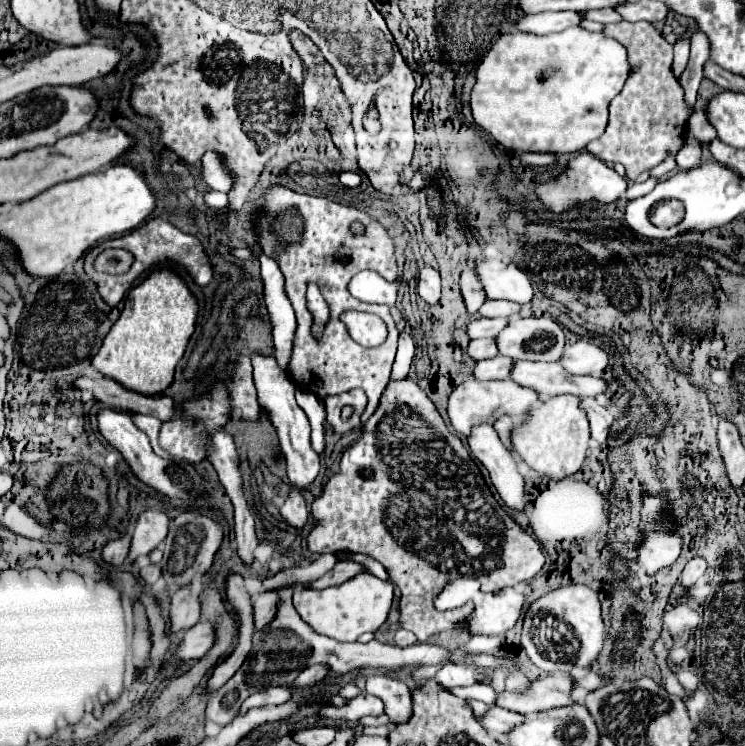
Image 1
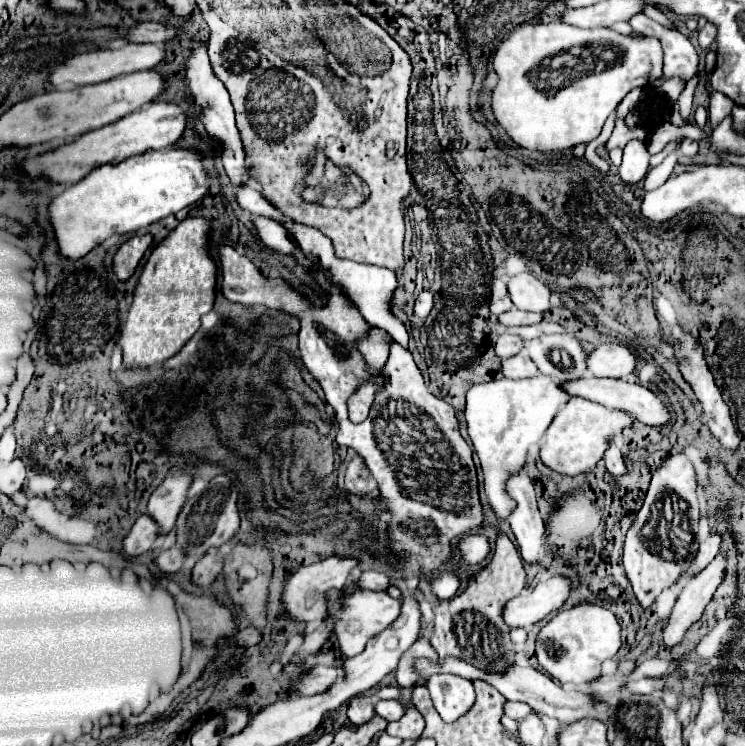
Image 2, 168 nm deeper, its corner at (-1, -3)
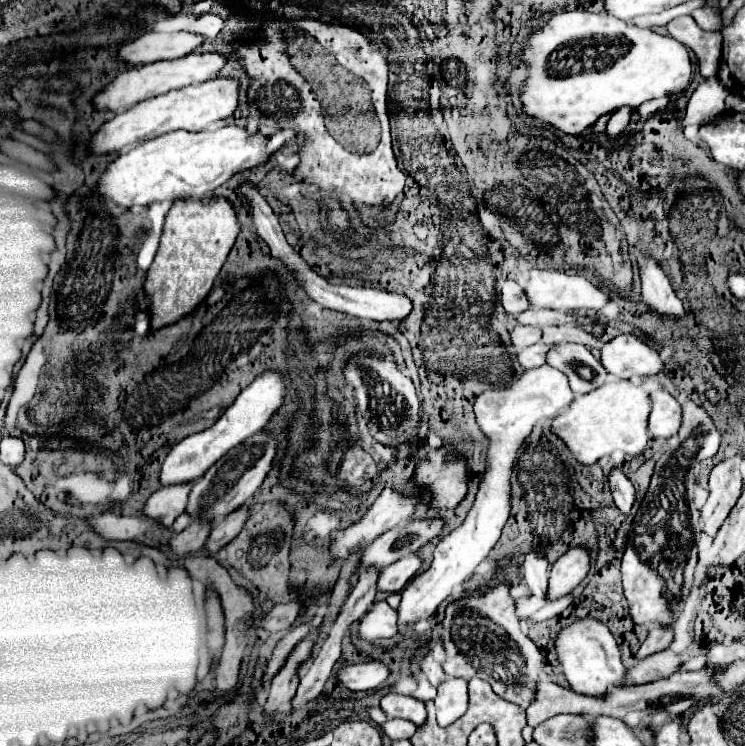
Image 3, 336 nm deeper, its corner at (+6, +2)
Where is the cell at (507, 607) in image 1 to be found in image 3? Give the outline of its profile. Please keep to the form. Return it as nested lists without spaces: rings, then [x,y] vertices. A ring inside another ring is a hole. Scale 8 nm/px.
[[[587,545],[571,547],[567,553],[563,553],[551,573],[549,573],[549,599],[559,599],[567,593],[571,593],[589,573],[591,569],[591,551]]]

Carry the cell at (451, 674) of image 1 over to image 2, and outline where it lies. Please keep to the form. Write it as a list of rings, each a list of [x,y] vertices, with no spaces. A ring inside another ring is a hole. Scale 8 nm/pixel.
[[[434,674],[428,678],[426,688],[438,714],[444,722],[454,722],[474,704],[474,686],[470,680],[454,674]]]

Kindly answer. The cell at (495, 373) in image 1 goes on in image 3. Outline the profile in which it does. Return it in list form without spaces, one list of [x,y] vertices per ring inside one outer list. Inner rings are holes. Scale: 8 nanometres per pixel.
[[[537,343],[537,345],[531,345],[527,349],[523,349],[519,353],[519,363],[525,367],[525,369],[533,369],[533,367],[541,367],[545,365],[545,353],[553,349],[553,345],[545,345],[545,343]]]

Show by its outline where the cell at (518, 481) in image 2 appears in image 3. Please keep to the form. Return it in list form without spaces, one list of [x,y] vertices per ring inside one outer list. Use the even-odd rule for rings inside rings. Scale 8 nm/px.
[[[535,551],[525,555],[525,581],[529,585],[529,591],[533,597],[545,601],[545,593],[547,593],[547,579],[549,579],[549,565],[547,559],[543,555],[537,555]]]

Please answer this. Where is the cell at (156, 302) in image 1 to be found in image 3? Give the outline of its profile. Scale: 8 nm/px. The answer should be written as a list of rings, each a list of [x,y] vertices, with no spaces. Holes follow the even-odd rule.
[[[205,197],[173,201],[163,225],[159,251],[147,271],[145,291],[149,295],[149,327],[157,331],[191,313],[211,291],[229,251],[239,235],[239,221],[227,197]]]

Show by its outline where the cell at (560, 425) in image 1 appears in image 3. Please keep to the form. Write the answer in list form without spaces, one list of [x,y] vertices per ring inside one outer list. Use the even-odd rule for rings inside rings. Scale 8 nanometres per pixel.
[[[619,379],[605,383],[603,387],[587,395],[575,397],[569,411],[555,417],[553,431],[565,441],[565,445],[571,445],[575,451],[579,451],[577,455],[581,455],[583,465],[591,465],[599,461],[603,455],[611,455],[617,449],[629,455],[643,453],[647,445],[649,413],[651,413],[649,393],[629,379]]]

